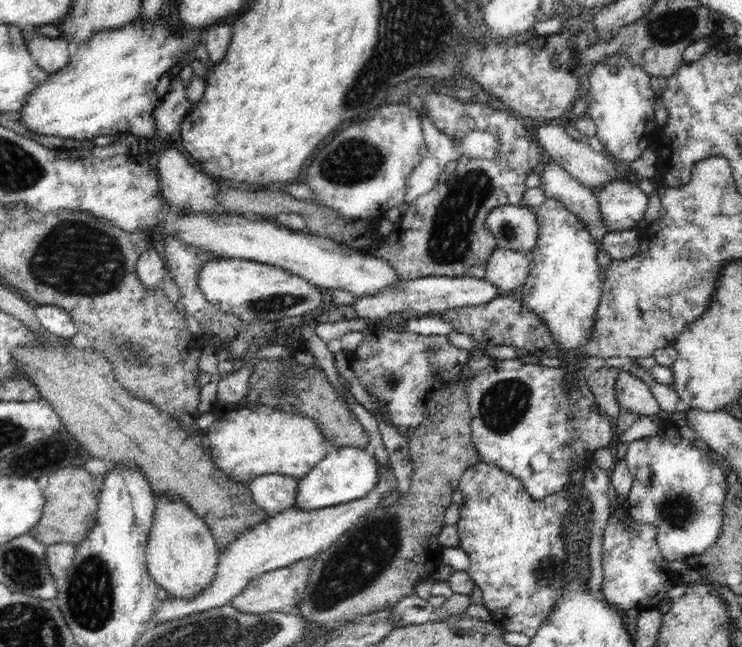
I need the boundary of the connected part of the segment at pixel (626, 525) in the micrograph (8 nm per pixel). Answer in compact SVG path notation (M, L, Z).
M620 507L614 508L602 534L603 598L622 612L630 608L643 611L658 607L658 603L667 598L666 592L674 586L674 576L659 551L657 528L634 520L624 521L622 516Z

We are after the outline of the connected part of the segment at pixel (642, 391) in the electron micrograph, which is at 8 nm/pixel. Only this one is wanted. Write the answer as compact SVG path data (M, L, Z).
M623 370L620 372L615 388L621 412L629 412L636 416L650 416L659 413L660 406L650 392L649 385L630 372Z

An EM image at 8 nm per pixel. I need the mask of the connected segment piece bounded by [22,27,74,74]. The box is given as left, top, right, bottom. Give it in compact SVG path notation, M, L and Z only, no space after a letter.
M34 27L22 31L31 57L42 70L52 74L68 64L74 49L70 42L39 34Z

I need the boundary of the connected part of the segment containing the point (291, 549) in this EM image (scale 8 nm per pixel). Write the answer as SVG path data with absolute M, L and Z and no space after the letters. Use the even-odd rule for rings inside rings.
M378 464L378 484L366 496L352 502L337 504L333 507L316 510L286 509L271 515L262 522L243 530L237 539L219 554L218 566L214 578L191 599L171 596L166 600L156 599L153 604L152 622L168 622L176 618L220 608L230 604L231 600L254 578L271 570L288 566L297 560L314 558L316 554L326 552L361 517L371 510L380 508L379 502L397 488L397 478L391 465Z

